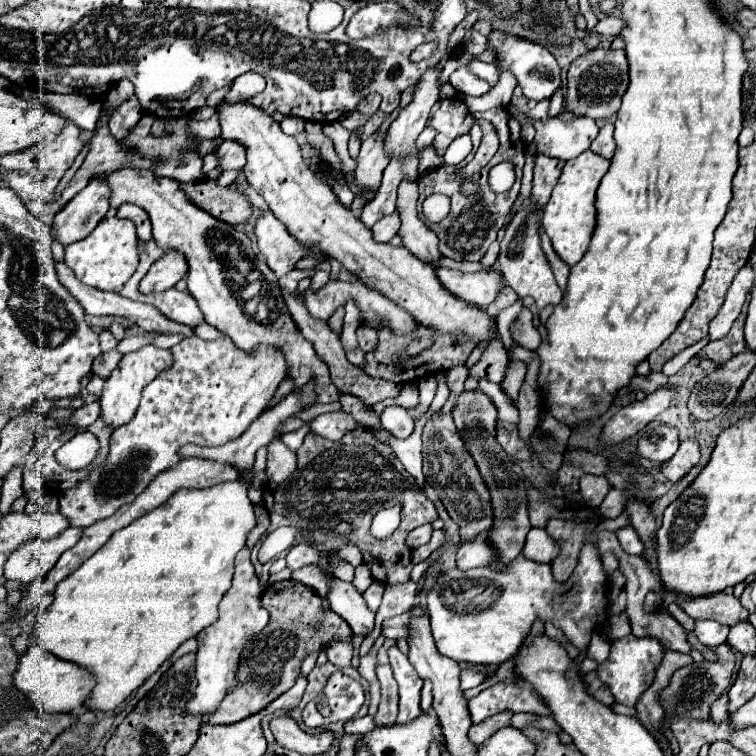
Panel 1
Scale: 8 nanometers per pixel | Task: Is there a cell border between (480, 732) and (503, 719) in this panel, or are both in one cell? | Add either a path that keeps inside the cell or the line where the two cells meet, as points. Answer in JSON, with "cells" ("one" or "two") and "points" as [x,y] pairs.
{"cells":"one","points":[[491,725]]}

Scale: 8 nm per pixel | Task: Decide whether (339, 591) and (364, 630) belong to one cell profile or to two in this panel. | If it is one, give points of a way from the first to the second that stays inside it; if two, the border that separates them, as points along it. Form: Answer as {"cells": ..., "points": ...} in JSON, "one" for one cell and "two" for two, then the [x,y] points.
{"cells":"one","points":[[362,630]]}

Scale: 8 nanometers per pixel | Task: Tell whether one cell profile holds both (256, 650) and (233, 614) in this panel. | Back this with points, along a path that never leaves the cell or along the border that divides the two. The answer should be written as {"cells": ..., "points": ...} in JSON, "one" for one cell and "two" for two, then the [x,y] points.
{"cells":"two","points":[[237,685],[239,684],[238,668],[243,649],[254,639],[254,636],[262,632],[270,621],[269,612],[262,604],[262,596],[265,591]]}

